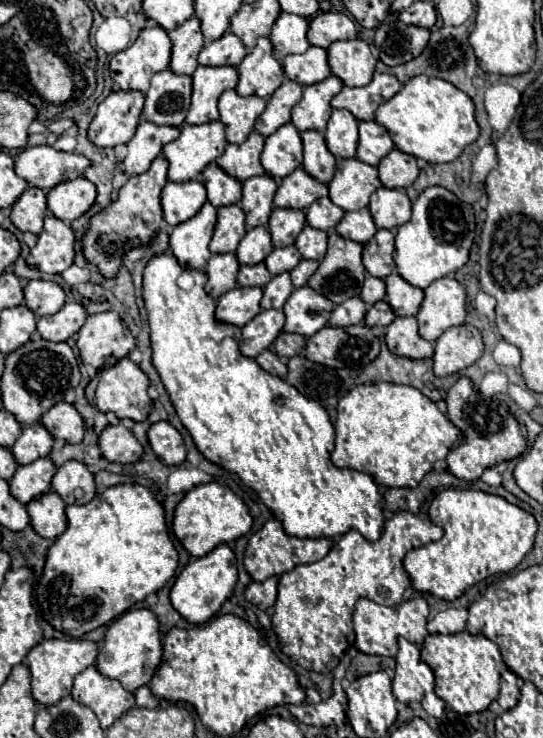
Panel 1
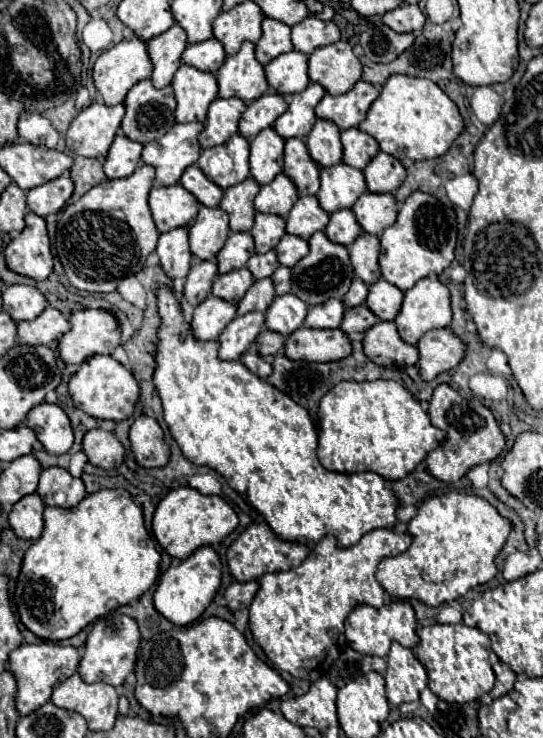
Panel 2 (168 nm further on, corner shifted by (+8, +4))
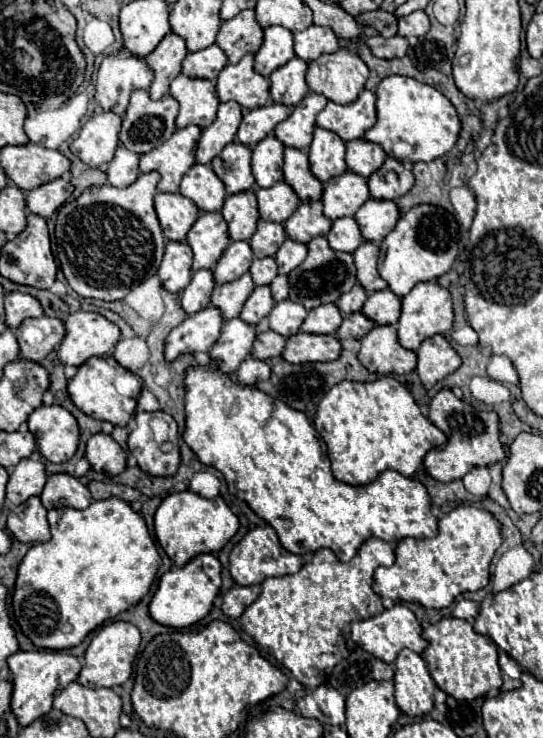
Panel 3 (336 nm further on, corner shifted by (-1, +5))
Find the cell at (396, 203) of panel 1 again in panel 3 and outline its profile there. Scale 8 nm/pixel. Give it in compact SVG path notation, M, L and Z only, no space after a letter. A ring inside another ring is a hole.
M368 199L354 215L362 237L376 245L394 229L398 217L400 211L396 203L384 199Z

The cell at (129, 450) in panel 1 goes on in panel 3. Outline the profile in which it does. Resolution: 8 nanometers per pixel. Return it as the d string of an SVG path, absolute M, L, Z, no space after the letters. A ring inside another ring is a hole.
M96 433L86 443L86 459L94 471L106 475L120 475L126 469L126 453L124 449L104 433Z

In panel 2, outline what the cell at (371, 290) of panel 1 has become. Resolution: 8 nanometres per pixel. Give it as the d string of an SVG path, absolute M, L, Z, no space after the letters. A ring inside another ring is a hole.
M353 280L349 292L343 296L343 304L347 308L353 308L353 306L359 306L359 304L365 304L367 300L367 294L369 294L369 286L363 282L363 280Z

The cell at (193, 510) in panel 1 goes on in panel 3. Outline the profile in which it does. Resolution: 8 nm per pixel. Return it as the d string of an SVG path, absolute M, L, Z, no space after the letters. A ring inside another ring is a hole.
M192 491L170 493L154 513L154 533L160 547L176 567L186 565L194 555L218 553L238 531L238 517L222 497L206 499Z

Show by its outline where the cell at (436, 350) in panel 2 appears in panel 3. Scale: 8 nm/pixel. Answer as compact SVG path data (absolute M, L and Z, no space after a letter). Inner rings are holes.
M434 335L424 339L416 355L418 355L416 373L424 389L432 389L446 375L454 373L462 363L460 355L452 349L452 345L444 339L444 335Z

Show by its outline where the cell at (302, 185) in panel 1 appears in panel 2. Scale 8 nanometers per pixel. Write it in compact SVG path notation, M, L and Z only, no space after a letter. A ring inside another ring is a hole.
M279 174L273 182L261 186L257 198L255 198L255 210L267 212L267 214L279 214L287 216L297 200L297 188L293 188L293 180L289 176Z

